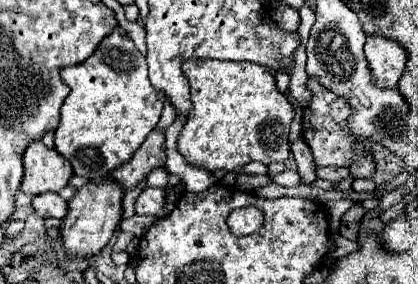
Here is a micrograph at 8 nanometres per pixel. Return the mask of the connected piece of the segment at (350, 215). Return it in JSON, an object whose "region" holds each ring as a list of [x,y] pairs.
{"region":[[[354,202],[354,204],[350,206],[350,210],[344,214],[342,224],[346,224],[346,222],[360,222],[360,220],[364,218],[364,214],[366,214],[366,210],[364,210],[358,202]]]}

